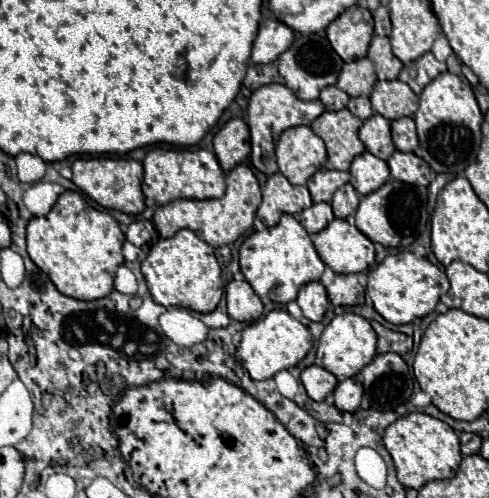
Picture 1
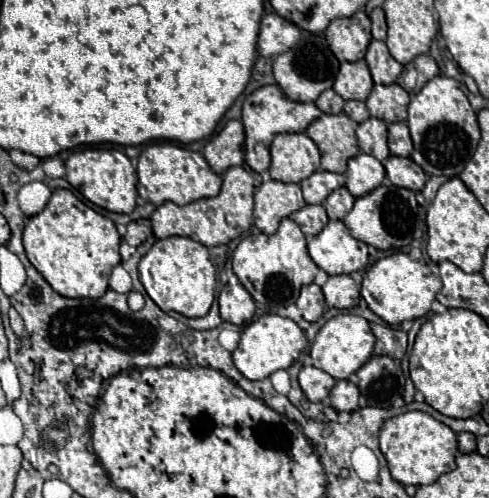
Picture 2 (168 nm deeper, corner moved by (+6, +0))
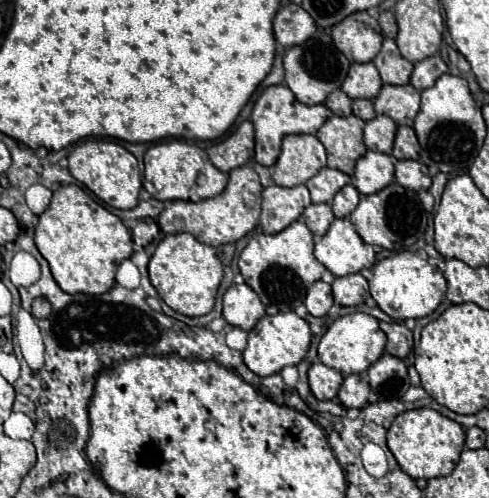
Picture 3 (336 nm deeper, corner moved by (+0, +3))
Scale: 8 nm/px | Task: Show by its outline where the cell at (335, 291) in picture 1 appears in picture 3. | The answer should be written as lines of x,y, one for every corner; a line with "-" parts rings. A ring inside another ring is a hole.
361,273
335,277
333,281
333,299
337,305
345,307
361,305
365,303
365,293
367,293
367,279

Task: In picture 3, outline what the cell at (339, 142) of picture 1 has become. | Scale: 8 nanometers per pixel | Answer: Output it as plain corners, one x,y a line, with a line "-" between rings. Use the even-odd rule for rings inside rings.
329,117
325,125
315,133
315,137
327,149
327,167
339,169
353,177
353,169
357,159
367,151
363,143
363,127
365,123
351,117

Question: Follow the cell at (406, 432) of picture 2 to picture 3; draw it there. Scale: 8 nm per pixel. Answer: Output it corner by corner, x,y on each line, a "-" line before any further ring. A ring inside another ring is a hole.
423,407
423,409
413,409
413,411
403,411
399,417
395,417
393,425
387,431
387,445
389,451
395,455
399,467
413,479
425,477
441,477
447,475
455,469
459,455
465,445
465,433
463,427
441,413

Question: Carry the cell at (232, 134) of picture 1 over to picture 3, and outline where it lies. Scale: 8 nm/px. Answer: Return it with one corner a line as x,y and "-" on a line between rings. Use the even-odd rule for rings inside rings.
243,121
235,133
209,147
207,155
217,169
223,169
223,173
245,165
253,157
253,123

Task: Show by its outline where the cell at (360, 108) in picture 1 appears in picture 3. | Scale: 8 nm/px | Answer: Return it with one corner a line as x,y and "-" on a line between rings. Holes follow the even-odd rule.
355,99
353,101
353,115
357,115
363,121
371,121
375,117
373,103
367,101
367,99

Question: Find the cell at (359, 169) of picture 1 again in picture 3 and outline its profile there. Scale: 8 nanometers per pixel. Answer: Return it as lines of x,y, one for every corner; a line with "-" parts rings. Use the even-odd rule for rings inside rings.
367,151
355,167
355,179
353,185
363,195
377,193
379,189
385,189
393,181
393,163
391,157
377,151

